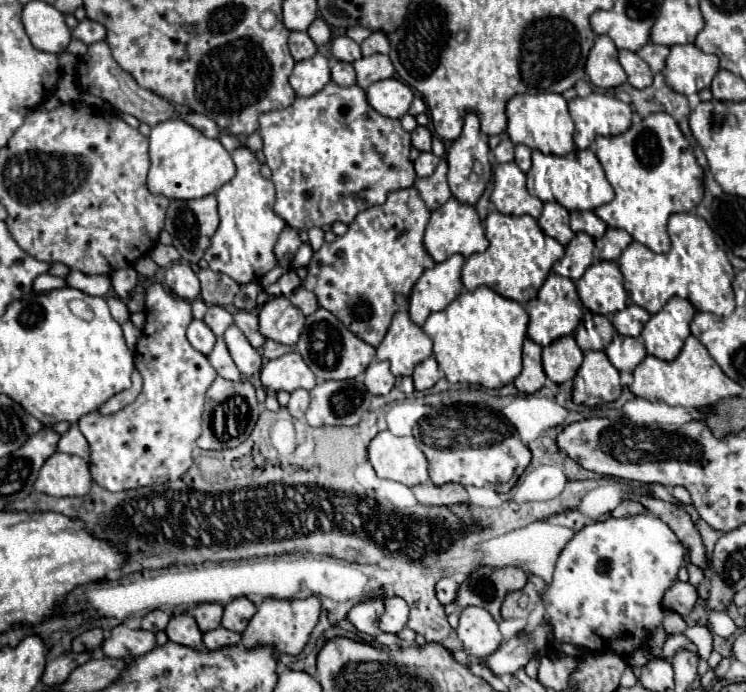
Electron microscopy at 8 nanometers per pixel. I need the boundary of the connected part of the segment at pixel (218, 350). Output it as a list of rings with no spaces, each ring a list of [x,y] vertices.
[[[217,339],[213,351],[207,355],[207,359],[215,367],[217,375],[221,375],[223,379],[229,379],[229,381],[239,381],[241,379],[241,373],[239,373],[237,365],[233,363],[223,339]]]

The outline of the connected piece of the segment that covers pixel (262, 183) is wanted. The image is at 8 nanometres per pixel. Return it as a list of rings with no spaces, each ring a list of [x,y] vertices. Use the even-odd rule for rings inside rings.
[[[241,145],[231,151],[231,157],[235,161],[237,173],[215,193],[221,223],[211,237],[211,247],[205,251],[205,261],[213,271],[225,273],[237,283],[253,283],[277,265],[273,245],[283,231],[285,221],[281,221],[281,217],[277,217],[277,213],[273,211],[275,187],[271,179],[265,179],[261,175],[261,163],[257,161],[255,153],[249,147]]]

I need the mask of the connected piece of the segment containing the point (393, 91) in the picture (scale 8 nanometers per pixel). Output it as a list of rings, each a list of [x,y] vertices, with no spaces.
[[[383,79],[367,89],[367,101],[377,113],[401,119],[411,107],[413,91],[397,79]]]

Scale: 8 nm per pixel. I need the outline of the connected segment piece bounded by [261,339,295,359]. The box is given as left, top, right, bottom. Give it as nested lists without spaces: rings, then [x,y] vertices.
[[[267,339],[265,345],[263,345],[263,349],[261,349],[261,353],[263,353],[263,357],[267,357],[267,359],[277,359],[277,357],[281,357],[281,355],[285,355],[287,351],[293,351],[293,349],[295,349],[295,347],[285,347],[285,345],[279,345],[279,343]]]

